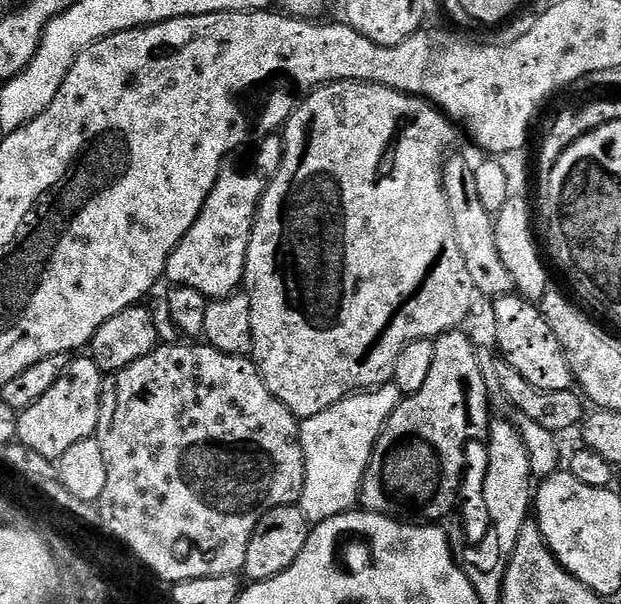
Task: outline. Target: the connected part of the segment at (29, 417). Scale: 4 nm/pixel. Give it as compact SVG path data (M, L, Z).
M78 357L67 366L62 378L36 400L36 404L18 415L17 441L51 460L62 458L72 444L80 444L80 440L95 437L98 432L104 375L90 357Z

